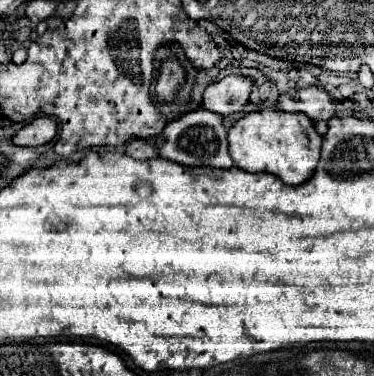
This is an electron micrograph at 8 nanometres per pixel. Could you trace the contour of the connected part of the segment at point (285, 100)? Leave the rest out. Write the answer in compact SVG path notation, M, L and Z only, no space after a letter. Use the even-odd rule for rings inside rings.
M314 87L286 91L286 93L278 95L274 107L280 111L302 111L312 121L318 121L318 119L328 121L332 115L336 115L336 111L332 109L330 97Z

